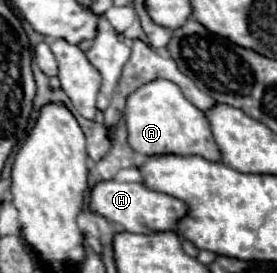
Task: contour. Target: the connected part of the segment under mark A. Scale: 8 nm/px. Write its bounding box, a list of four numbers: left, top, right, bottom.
[112,78,220,180]

